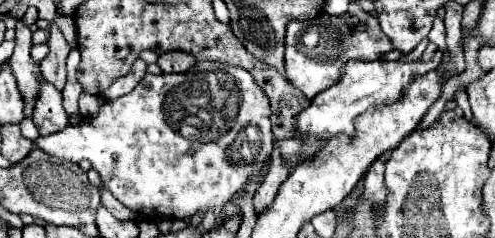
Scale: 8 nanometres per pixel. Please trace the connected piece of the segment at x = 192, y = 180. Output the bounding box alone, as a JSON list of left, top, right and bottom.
[37,61,273,219]

